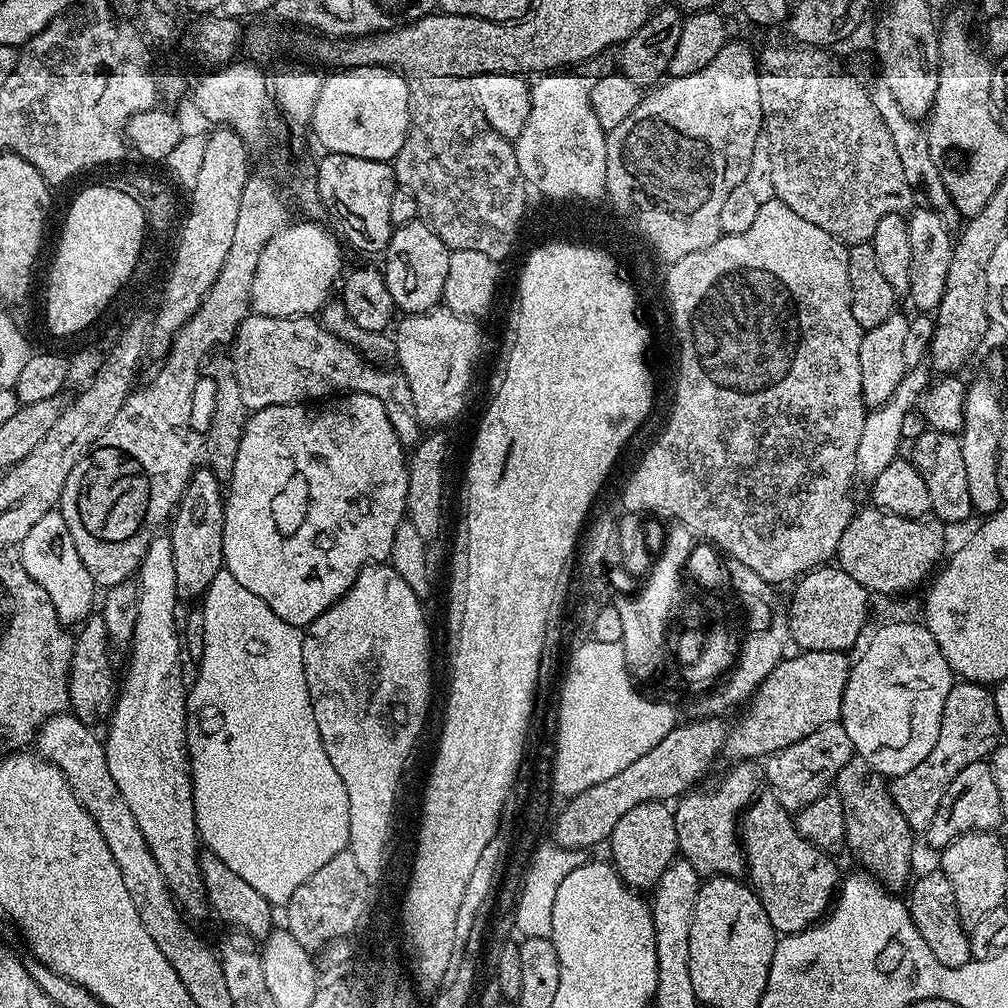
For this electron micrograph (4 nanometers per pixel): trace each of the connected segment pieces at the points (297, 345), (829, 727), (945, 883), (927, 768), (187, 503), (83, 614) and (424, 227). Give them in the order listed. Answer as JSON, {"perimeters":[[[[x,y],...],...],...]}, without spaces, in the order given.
{"perimeters":[[[[249,314],[236,331],[234,341],[234,367],[238,378],[238,390],[242,394],[245,409],[257,412],[266,406],[286,406],[287,404],[303,404],[316,402],[321,398],[332,398],[337,394],[361,392],[370,394],[386,406],[386,414],[390,418],[390,426],[394,426],[394,434],[398,434],[400,443],[411,450],[420,443],[422,429],[418,422],[418,414],[414,410],[414,394],[410,394],[410,386],[399,371],[387,372],[387,367],[377,366],[361,356],[345,340],[330,334],[319,319],[307,316],[257,316]]],[[[838,722],[818,726],[814,734],[806,734],[802,742],[773,752],[766,760],[766,784],[780,797],[782,806],[795,814],[814,798],[833,787],[838,770],[850,762],[854,749],[846,730]]],[[[939,870],[918,876],[911,881],[912,893],[906,896],[908,913],[912,915],[918,934],[922,934],[926,946],[930,946],[934,958],[938,958],[942,966],[966,966],[972,960],[970,942],[964,923],[958,918],[958,902],[954,902],[954,886],[950,886],[950,878],[946,878],[946,874]]],[[[971,682],[953,683],[950,694],[946,694],[946,706],[942,710],[942,726],[938,730],[938,742],[914,770],[906,774],[891,777],[888,789],[894,798],[894,806],[902,810],[902,818],[911,826],[913,833],[927,833],[934,814],[938,814],[938,805],[942,803],[942,794],[946,786],[979,760],[987,761],[1001,739],[1000,719],[996,709],[995,695],[985,685]]],[[[204,466],[197,467],[186,486],[180,505],[170,521],[170,539],[174,550],[176,594],[181,601],[199,601],[208,591],[210,582],[224,568],[222,534],[224,533],[224,502],[222,480]]],[[[58,510],[42,514],[42,519],[30,529],[30,534],[22,538],[18,546],[22,566],[26,566],[26,574],[50,594],[50,602],[54,602],[54,610],[60,623],[65,626],[79,625],[93,615],[92,603],[97,603],[98,586],[90,578],[86,566],[82,566],[82,558],[78,558],[78,550],[74,547],[74,538],[70,538],[70,526],[66,526],[66,518]]],[[[417,218],[393,227],[388,247],[382,253],[382,271],[386,286],[390,286],[390,298],[394,298],[401,313],[428,312],[444,299],[446,270],[450,270],[452,252],[430,230],[430,226]]]]}

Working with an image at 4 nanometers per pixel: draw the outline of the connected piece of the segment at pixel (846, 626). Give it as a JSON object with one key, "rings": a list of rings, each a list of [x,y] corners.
{"rings":[[[821,566],[795,581],[786,619],[793,645],[804,652],[844,652],[860,636],[868,620],[870,593],[839,566]]]}

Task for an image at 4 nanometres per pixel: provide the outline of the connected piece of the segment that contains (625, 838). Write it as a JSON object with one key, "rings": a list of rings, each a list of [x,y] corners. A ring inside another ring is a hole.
{"rings":[[[658,800],[642,802],[642,806],[634,806],[634,810],[618,818],[618,826],[614,826],[610,837],[611,844],[610,863],[620,879],[633,890],[655,889],[662,874],[666,874],[666,866],[677,859],[680,851],[676,813],[667,803]]]}

